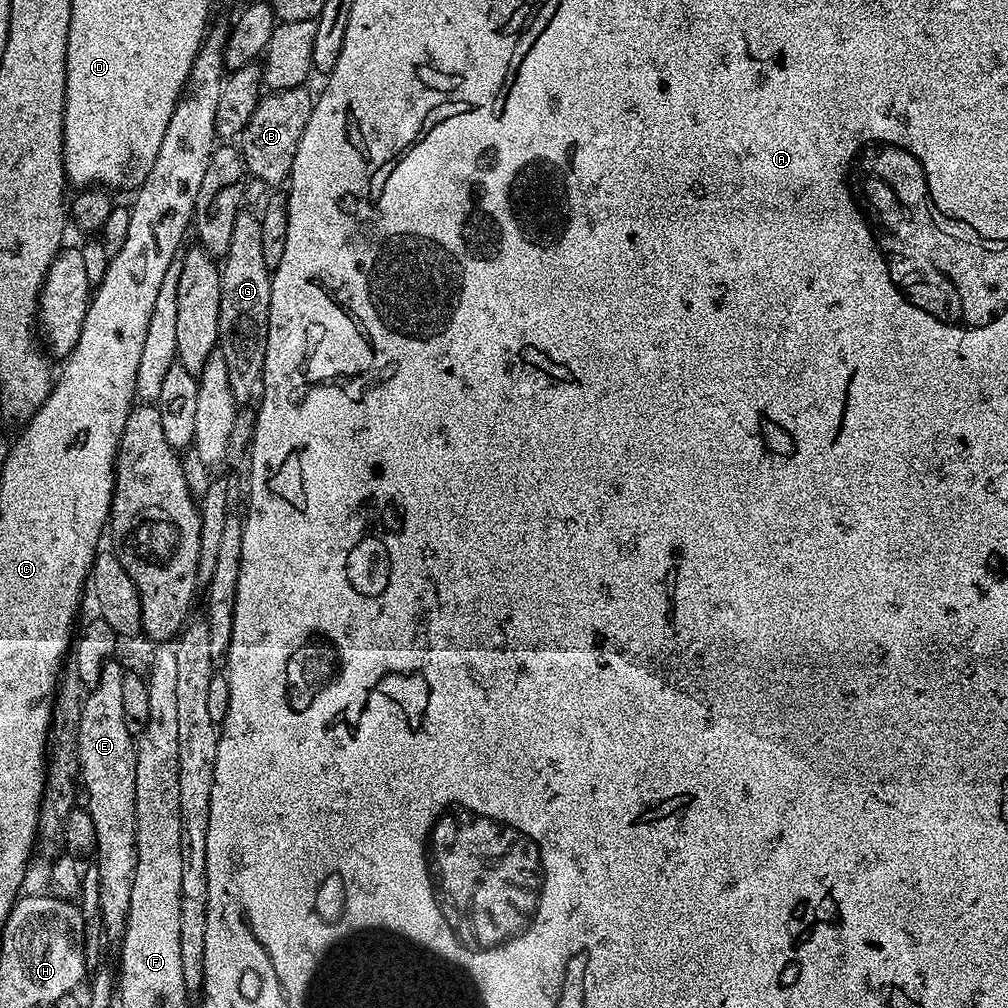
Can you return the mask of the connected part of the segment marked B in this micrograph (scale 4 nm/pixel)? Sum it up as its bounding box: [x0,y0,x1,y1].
[240,86,315,186]

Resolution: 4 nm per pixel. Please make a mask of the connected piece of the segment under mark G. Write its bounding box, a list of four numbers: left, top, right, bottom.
[218,211,272,403]

